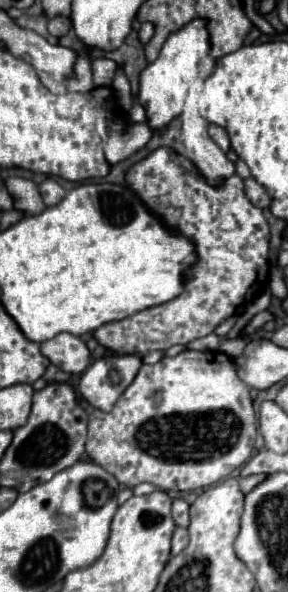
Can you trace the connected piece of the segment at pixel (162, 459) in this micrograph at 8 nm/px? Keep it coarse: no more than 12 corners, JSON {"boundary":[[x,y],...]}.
{"boundary":[[224,353],[142,365],[86,453],[130,489],[244,465],[256,415]]}

